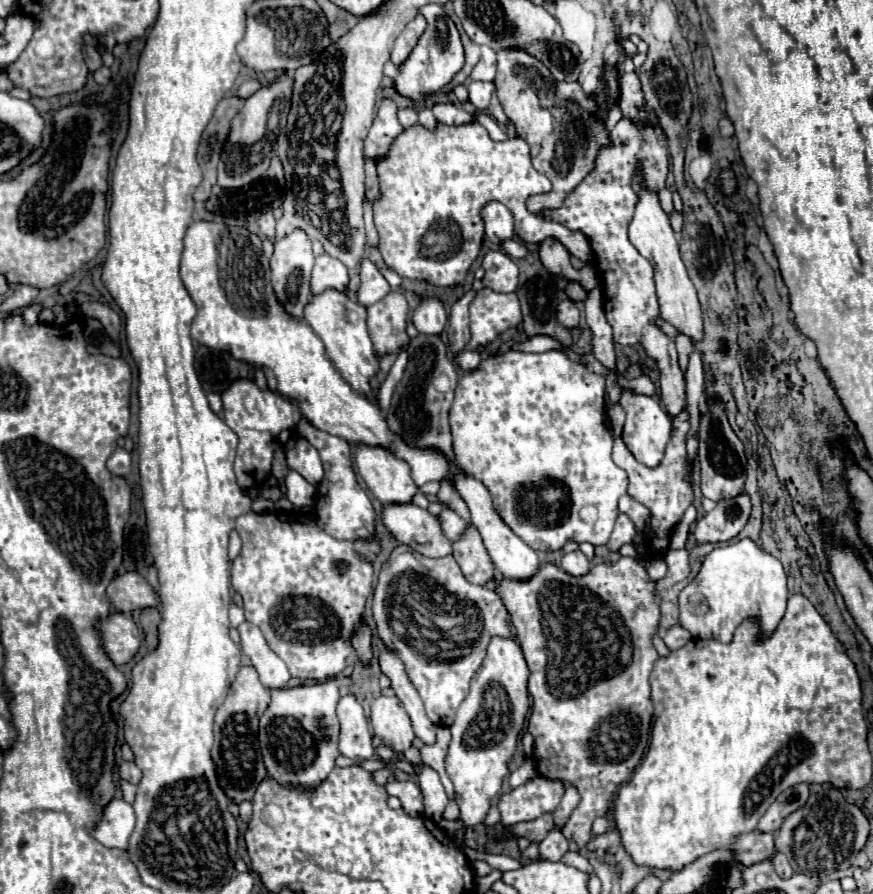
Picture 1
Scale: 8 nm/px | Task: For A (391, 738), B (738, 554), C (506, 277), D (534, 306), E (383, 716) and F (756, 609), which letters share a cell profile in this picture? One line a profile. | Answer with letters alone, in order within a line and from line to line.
A E
B F
C
D

